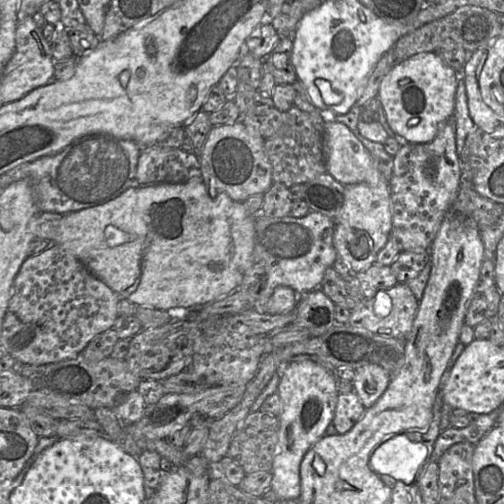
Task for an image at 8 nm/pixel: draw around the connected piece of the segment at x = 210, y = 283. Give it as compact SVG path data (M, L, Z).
M200 176L184 183L132 186L107 203L65 214L61 219L53 244L62 246L76 256L86 269L107 284L118 295L120 300L128 300L135 305L166 310L172 316L175 316L175 312L198 310L239 288L244 275L254 264L254 235L254 215L248 211L244 203L231 199L225 192L219 192L215 197L212 197Z

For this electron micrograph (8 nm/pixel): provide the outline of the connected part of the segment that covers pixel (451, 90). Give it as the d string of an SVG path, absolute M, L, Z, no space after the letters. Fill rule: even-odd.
M423 52L396 63L388 71L379 84L378 99L384 109L386 121L394 133L404 137L409 143L427 143L435 138L443 123L452 117L456 86L456 71L447 66L436 52ZM412 118L418 118L419 123L411 127L408 120Z

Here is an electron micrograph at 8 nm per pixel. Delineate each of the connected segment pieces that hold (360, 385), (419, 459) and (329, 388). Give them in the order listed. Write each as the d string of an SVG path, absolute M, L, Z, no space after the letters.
M367 364L354 371L354 391L364 407L370 408L386 391L391 380L390 374L377 364Z
M410 433L394 435L372 452L369 465L378 475L389 475L405 484L417 484L429 463L427 447L410 438Z
M309 359L289 362L281 369L277 388L281 398L281 413L271 482L271 488L279 500L299 499L301 461L307 451L325 436L328 425L332 423L339 394L333 372Z

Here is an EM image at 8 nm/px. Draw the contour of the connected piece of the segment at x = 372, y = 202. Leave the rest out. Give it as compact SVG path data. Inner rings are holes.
M381 179L376 186L367 183L345 185L344 203L335 222L333 244L339 257L351 268L353 274L368 269L376 262L378 252L385 246L391 234L392 213L389 182Z

